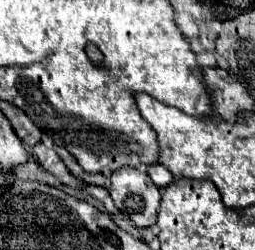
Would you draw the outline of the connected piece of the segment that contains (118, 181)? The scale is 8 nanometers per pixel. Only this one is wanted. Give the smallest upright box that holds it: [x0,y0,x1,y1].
[109,167,161,227]

